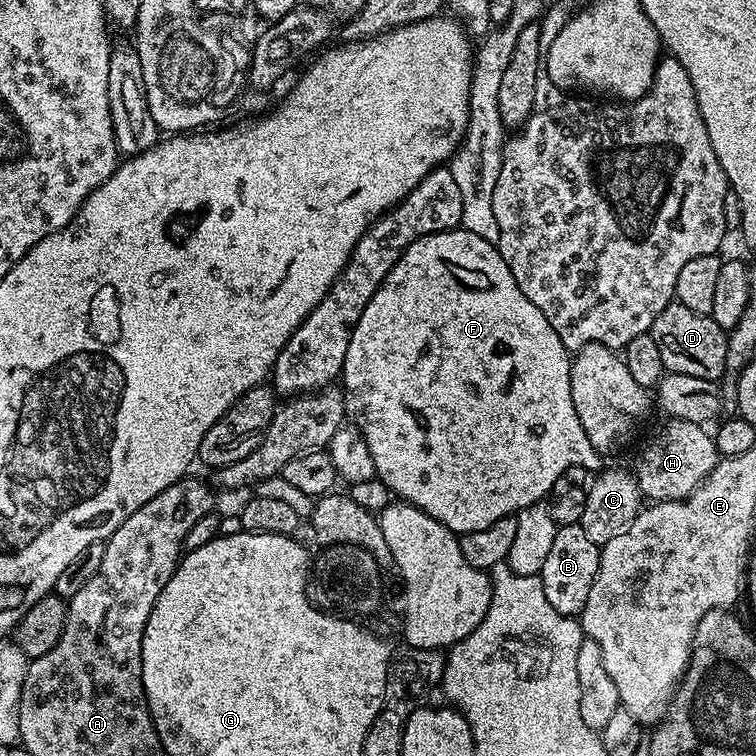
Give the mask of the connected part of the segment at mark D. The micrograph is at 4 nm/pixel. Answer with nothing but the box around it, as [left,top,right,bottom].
[650,302,728,381]

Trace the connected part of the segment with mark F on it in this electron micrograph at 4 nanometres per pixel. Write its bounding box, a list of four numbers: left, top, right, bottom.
[342,226,602,534]

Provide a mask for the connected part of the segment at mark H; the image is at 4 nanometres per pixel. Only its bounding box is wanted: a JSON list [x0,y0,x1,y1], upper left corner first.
[634,419,718,502]

